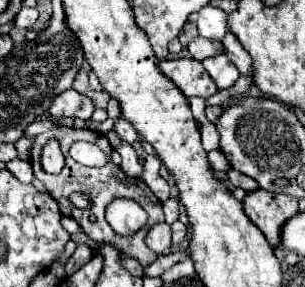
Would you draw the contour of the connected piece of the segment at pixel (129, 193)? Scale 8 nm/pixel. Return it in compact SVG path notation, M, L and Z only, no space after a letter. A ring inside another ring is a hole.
M58 125L58 127L54 127L54 129L50 129L50 131L46 131L46 133L42 133L42 135L38 135L38 137L34 139L34 145L32 145L32 151L30 151L30 163L32 163L32 169L34 169L34 177L40 179L40 181L46 185L48 193L58 201L62 215L76 219L78 225L82 227L82 231L84 231L92 241L96 241L96 243L110 243L110 245L114 245L118 251L128 253L128 255L132 255L134 259L138 259L142 267L150 265L152 261L156 261L158 255L156 255L154 251L150 251L150 249L144 245L144 229L138 231L138 233L134 233L134 235L116 235L116 231L108 225L108 221L106 221L106 217L104 217L104 211L106 211L108 203L112 203L114 199L132 199L132 201L136 201L140 207L144 207L144 211L148 213L148 225L162 223L162 221L164 221L164 213L162 213L162 205L160 205L158 197L148 189L148 185L146 185L142 179L124 175L124 171L122 171L118 165L114 165L112 161L108 161L104 167L84 167L84 165L76 163L76 161L68 155L68 149L70 149L70 145L72 145L74 141L80 141L80 139L84 139L84 141L94 141L94 143L108 155L108 159L110 159L112 147L110 147L106 135L102 135L102 133L98 133L98 131L90 131L90 129L76 129L76 127L68 127L68 125ZM50 137L56 137L56 139L62 141L62 153L64 153L64 157L66 157L66 165L64 165L64 169L62 169L58 175L48 175L48 173L42 169L42 165L40 165L40 151L42 151L44 143L46 143ZM72 193L88 195L90 207L86 207L86 209L74 207L72 201L70 201L70 195L72 195ZM90 215L94 215L96 221L90 221Z

